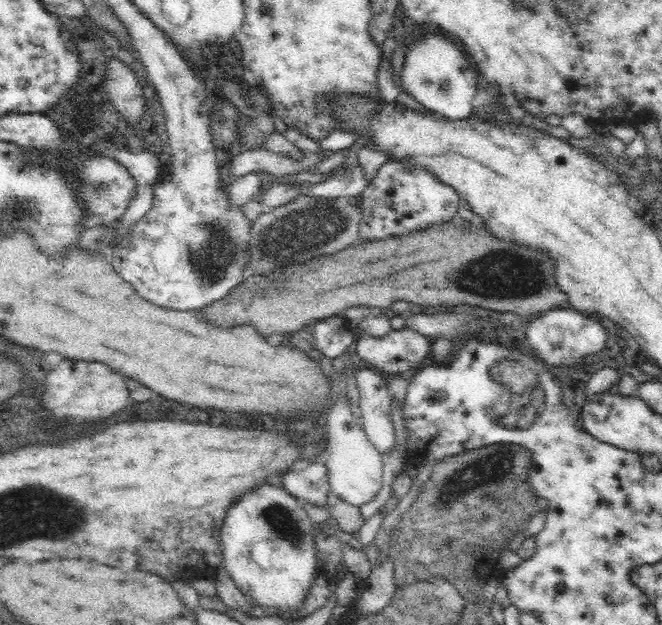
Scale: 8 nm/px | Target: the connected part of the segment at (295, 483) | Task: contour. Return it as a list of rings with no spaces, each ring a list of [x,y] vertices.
[[[322,463],[304,465],[299,470],[292,470],[284,478],[283,486],[301,503],[306,502],[312,504],[314,508],[329,510],[331,490],[326,465]]]

